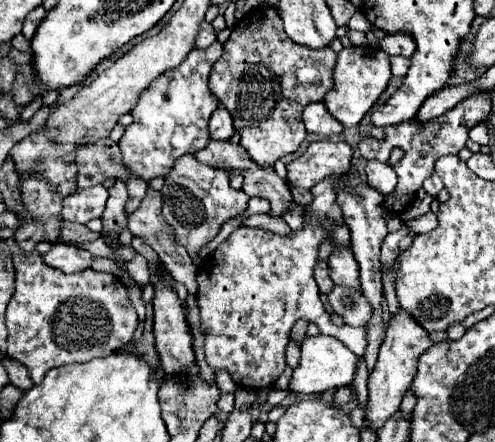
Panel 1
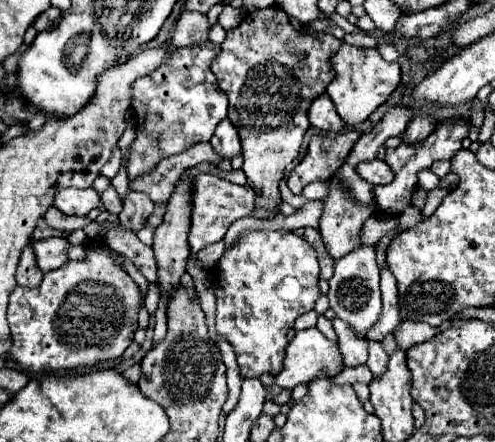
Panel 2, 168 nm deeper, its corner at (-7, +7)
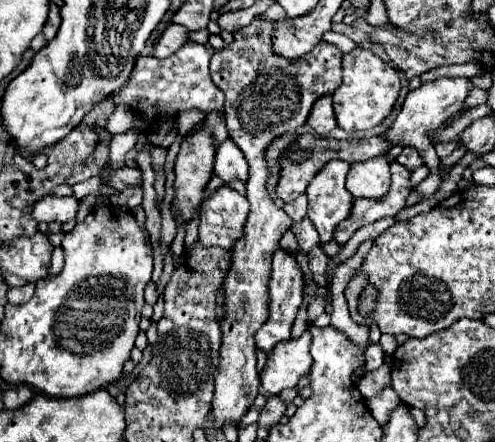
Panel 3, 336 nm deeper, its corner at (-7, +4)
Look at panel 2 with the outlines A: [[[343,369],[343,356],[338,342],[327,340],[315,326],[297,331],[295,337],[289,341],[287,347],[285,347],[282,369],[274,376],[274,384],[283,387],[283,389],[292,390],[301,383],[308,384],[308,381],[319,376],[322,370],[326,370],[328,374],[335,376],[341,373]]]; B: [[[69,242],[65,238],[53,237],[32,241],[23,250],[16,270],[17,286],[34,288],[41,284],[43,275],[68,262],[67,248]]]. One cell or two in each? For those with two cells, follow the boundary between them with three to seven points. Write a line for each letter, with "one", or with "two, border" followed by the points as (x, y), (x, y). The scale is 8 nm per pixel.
A: one
B: two, border (30, 244), (36, 266), (44, 273)

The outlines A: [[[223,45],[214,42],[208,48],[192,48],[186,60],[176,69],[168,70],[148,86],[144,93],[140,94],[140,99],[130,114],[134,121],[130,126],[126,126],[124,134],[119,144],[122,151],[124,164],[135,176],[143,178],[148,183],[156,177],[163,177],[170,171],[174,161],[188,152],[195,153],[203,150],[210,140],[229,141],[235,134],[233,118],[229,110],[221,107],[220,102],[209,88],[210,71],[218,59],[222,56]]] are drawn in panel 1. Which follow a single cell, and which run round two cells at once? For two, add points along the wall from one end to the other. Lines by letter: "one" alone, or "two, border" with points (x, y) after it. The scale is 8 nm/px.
A: two, border (220, 107), (210, 116), (208, 121), (208, 131), (211, 139)

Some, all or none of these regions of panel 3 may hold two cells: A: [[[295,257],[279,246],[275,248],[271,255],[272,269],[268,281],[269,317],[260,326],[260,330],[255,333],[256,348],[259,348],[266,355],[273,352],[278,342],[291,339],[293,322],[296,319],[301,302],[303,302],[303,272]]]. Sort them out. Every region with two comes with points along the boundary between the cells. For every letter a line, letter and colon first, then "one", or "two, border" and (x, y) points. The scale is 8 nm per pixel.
A: one

